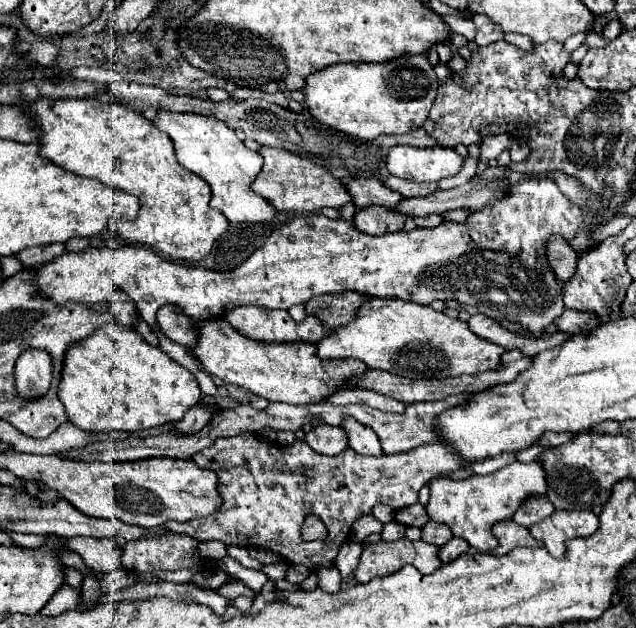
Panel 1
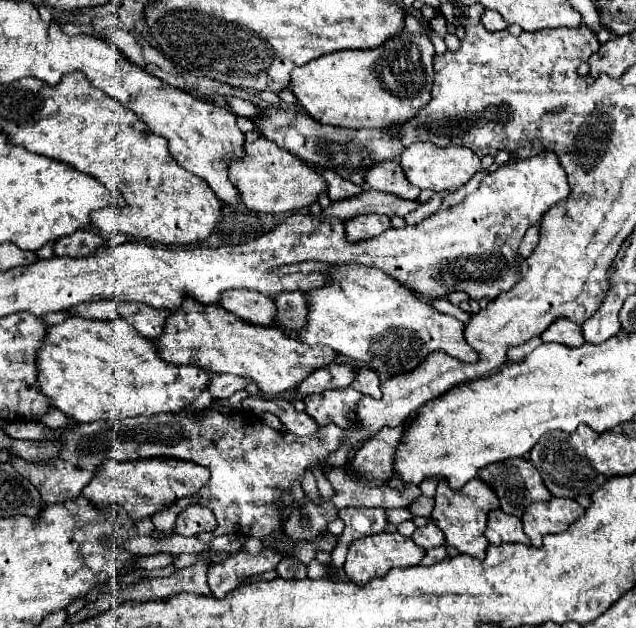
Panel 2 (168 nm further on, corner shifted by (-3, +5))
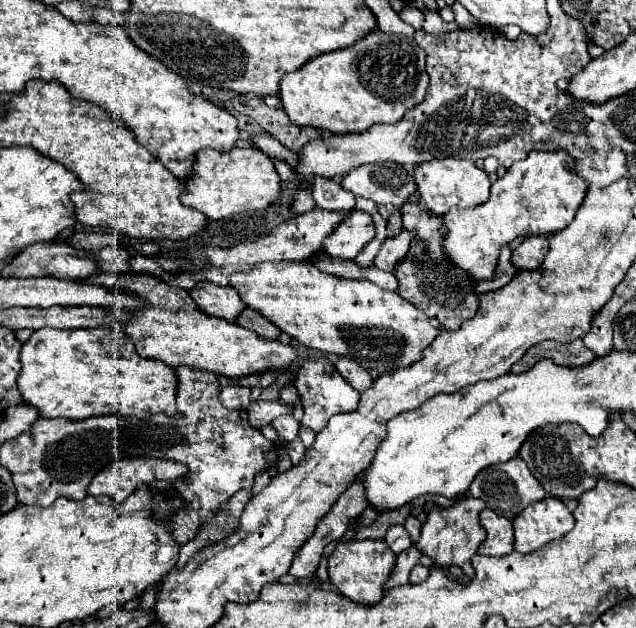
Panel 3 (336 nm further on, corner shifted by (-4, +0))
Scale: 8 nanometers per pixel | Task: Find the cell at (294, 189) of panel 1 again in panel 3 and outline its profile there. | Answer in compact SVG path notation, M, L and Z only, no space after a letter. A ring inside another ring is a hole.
M247 147L247 149L231 149L227 153L219 153L219 151L211 151L211 149L203 149L197 155L197 167L195 167L195 175L191 179L185 181L187 193L181 197L181 201L187 207L193 207L201 213L205 213L209 219L225 219L233 213L239 213L235 209L249 209L249 211L267 211L279 197L281 197L281 177L275 169L275 163L259 149L255 147Z

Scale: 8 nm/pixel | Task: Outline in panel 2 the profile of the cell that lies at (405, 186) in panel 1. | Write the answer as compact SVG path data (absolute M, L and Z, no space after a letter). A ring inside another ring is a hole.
M398 158L378 162L378 166L372 166L370 170L366 170L364 182L374 190L382 190L382 192L406 198L406 200L416 200L416 196L420 194L418 188L406 182L406 176Z

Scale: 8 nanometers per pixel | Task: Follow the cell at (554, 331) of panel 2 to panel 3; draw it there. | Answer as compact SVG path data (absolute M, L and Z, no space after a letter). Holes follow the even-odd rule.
M543 341L537 343L535 347L531 347L521 361L517 361L511 369L511 373L523 373L527 369L531 369L539 359L553 359L559 365L585 365L589 361L595 359L595 355L591 353L591 349L587 349L581 341L575 343L557 343L557 341Z

